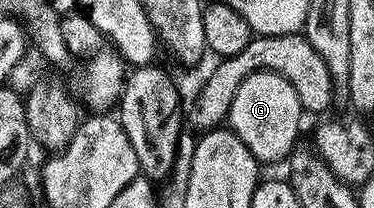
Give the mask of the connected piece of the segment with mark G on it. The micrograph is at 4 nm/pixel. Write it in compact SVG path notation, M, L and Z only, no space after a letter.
M252 73L239 87L229 108L227 125L259 163L284 162L293 152L303 110L291 83L274 73Z

